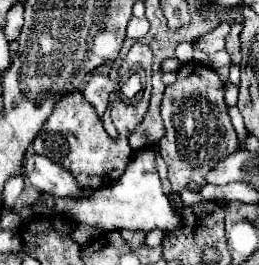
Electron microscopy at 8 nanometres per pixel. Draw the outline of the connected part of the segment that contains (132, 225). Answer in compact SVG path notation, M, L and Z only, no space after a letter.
M144 148L132 154L130 164L126 166L126 172L106 188L98 188L88 202L68 202L66 198L56 198L50 194L40 194L34 214L68 214L76 218L78 224L96 226L102 230L144 230L150 232L154 228L168 232L172 226L176 226L176 206L162 194L160 178L158 178L158 166L156 166L156 152L154 148Z

